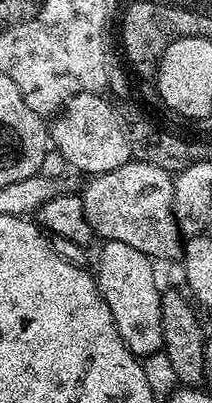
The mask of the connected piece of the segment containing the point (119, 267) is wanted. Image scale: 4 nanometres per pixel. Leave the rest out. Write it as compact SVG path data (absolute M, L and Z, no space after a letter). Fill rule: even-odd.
M104 241L101 246L94 276L102 299L106 299L106 307L110 307L110 315L114 315L114 327L118 327L122 343L126 343L126 347L138 359L161 352L164 348L160 302L162 289L156 286L157 266L152 258L130 247L130 243Z

